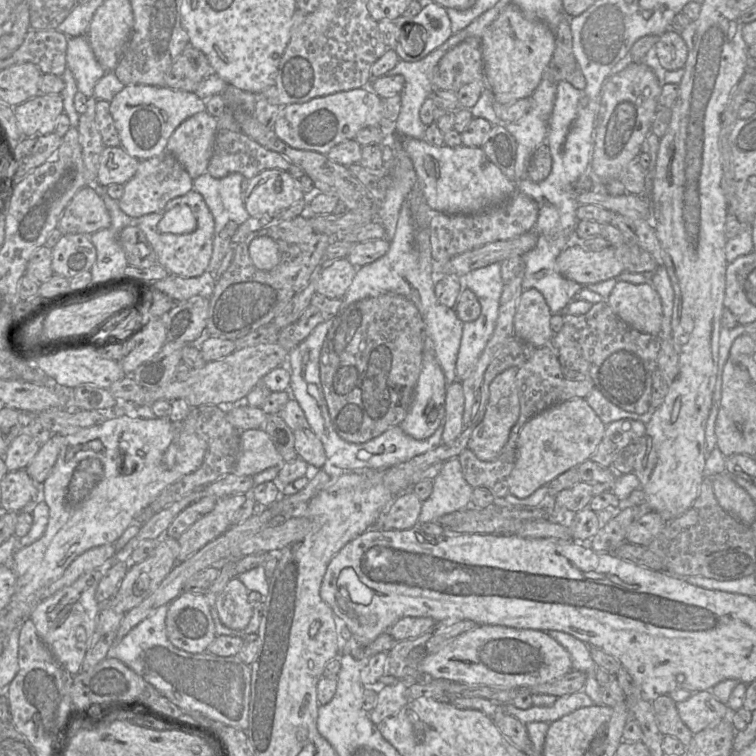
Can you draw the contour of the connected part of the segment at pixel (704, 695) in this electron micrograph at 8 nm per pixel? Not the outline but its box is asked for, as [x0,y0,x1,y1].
[676,690,733,734]

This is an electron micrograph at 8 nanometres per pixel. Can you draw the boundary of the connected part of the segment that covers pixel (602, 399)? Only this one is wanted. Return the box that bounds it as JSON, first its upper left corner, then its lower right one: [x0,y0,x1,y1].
[584,387,654,425]

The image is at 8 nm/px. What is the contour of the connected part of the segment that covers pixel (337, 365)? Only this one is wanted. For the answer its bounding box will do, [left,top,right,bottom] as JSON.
[319,293,426,443]

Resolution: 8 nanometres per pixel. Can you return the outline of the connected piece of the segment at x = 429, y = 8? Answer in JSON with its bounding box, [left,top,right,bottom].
[391,2,453,60]

